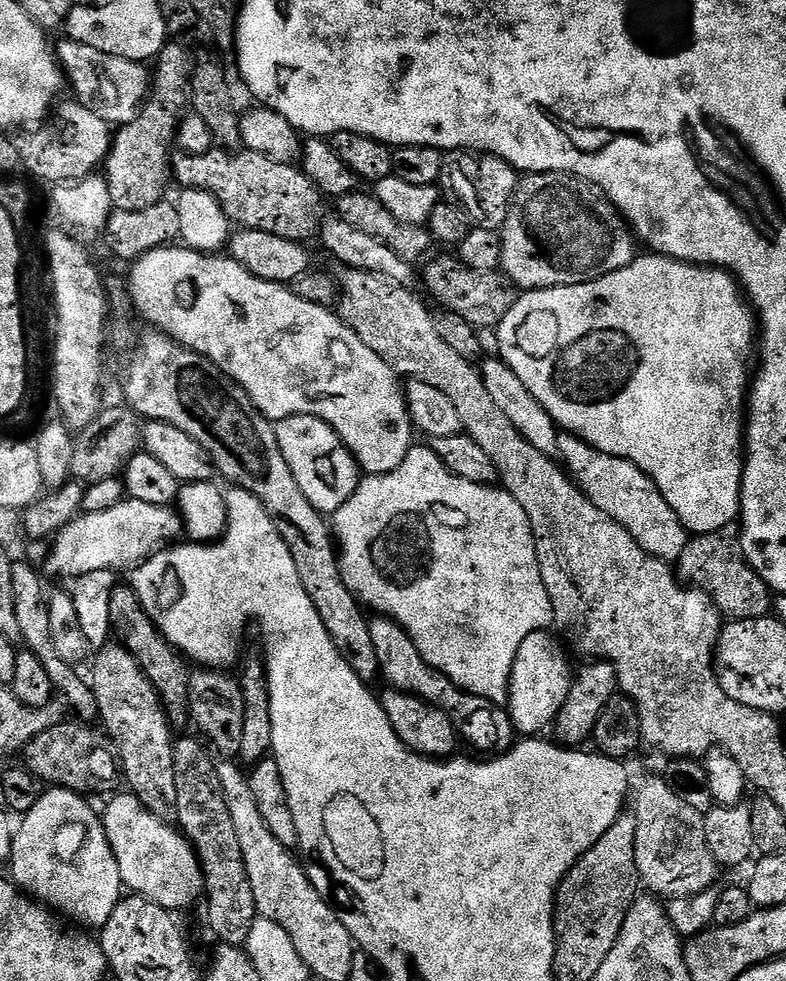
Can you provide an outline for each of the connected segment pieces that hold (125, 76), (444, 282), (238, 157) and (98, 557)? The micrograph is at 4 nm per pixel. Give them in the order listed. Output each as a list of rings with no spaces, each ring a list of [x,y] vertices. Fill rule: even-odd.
[[[64,38],[60,45],[57,43],[54,55],[70,88],[72,84],[76,91],[75,99],[98,114],[98,118],[113,126],[123,126],[139,116],[150,95],[150,72],[141,61],[106,54],[71,38]]]
[[[455,255],[429,259],[422,268],[422,280],[432,291],[441,309],[466,318],[477,330],[495,329],[506,318],[518,295],[516,283],[503,270],[482,270],[466,266]]]
[[[214,146],[209,152],[200,154],[183,150],[176,153],[170,160],[170,172],[175,183],[177,180],[181,189],[201,188],[214,194],[233,225],[240,228],[260,228],[266,234],[278,234],[278,238],[297,242],[308,242],[311,236],[315,237],[319,233],[322,217],[326,212],[326,209],[320,205],[322,192],[315,181],[311,180],[295,163],[274,162],[274,158],[266,154],[247,150],[225,150],[219,146]]]
[[[124,498],[116,506],[97,513],[84,512],[65,525],[51,541],[48,572],[52,576],[79,578],[87,572],[116,570],[119,564],[135,566],[161,546],[181,535],[182,523],[175,507]],[[176,536],[176,537],[175,537]]]

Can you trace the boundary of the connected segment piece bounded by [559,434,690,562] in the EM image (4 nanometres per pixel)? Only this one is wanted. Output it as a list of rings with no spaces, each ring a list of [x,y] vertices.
[[[571,434],[561,435],[559,455],[564,456],[562,464],[568,475],[592,499],[594,506],[610,514],[610,518],[618,521],[650,554],[660,560],[679,561],[682,550],[690,539],[690,533],[678,514],[670,510],[655,482],[637,464],[600,452],[582,438]]]

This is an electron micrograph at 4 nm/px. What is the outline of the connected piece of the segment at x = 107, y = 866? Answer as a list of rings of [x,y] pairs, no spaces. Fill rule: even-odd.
[[[52,786],[41,791],[38,802],[34,802],[30,811],[23,813],[21,820],[24,821],[21,824],[19,821],[15,829],[10,880],[21,892],[55,910],[61,917],[85,929],[99,930],[110,918],[110,914],[114,914],[114,906],[118,906],[122,898],[124,880],[120,876],[114,850],[104,833],[104,821],[84,800],[87,799],[81,793],[72,792],[68,788]]]

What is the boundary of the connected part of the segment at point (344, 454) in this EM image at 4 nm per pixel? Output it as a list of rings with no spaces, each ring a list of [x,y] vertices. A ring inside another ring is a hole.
[[[303,414],[287,416],[285,420],[275,425],[275,430],[278,446],[282,450],[282,458],[286,458],[286,466],[290,466],[290,474],[294,474],[294,482],[298,482],[302,494],[310,498],[310,506],[314,506],[325,514],[335,514],[352,497],[362,479],[360,465],[353,458],[352,451],[345,446],[338,433],[327,422],[319,420],[317,416]]]

